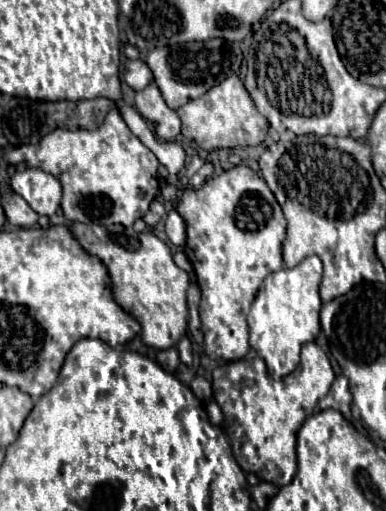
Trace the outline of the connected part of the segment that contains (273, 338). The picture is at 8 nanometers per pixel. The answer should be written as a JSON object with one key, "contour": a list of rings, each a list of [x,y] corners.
{"contour":[[[317,255],[307,257],[293,269],[281,269],[263,281],[251,311],[247,315],[249,323],[249,343],[257,355],[267,363],[269,375],[273,379],[281,379],[289,375],[299,365],[299,351],[305,343],[315,341],[321,325],[319,325],[319,283],[323,275],[323,265]]]}

